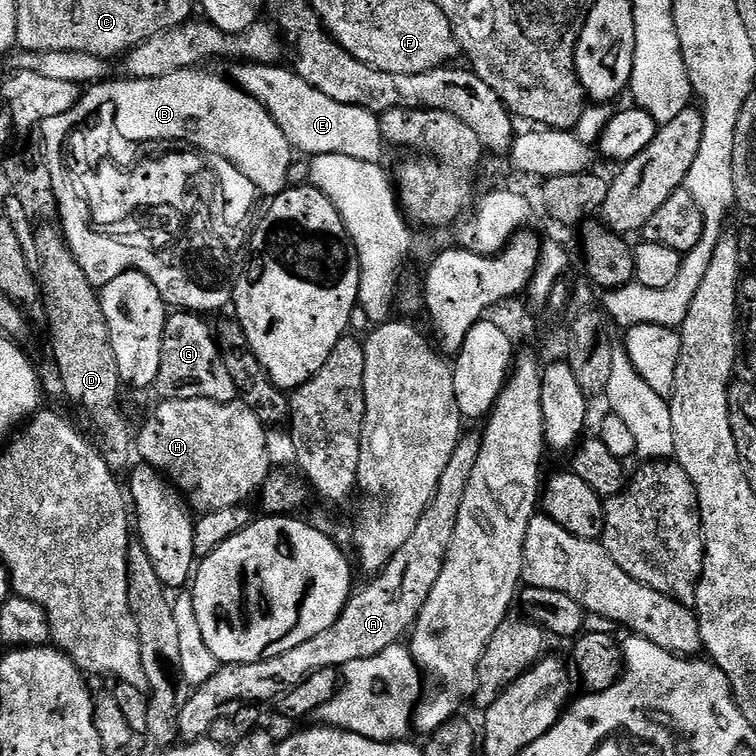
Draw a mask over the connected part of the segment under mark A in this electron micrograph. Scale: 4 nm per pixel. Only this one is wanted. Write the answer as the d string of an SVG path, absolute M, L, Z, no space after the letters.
M468 430L463 433L438 481L436 496L426 506L414 532L388 564L369 579L372 581L361 592L360 589L353 591L338 622L334 622L330 630L314 634L314 638L302 642L302 646L286 650L286 654L258 662L217 667L213 676L188 697L176 723L181 741L203 740L218 718L231 720L243 707L265 706L271 700L279 702L286 694L290 694L290 690L294 690L294 686L302 686L310 674L327 668L342 670L350 662L374 658L382 654L382 650L399 645L403 641L400 639L409 635L422 606L426 606L426 598L430 598L430 590L434 590L434 582L438 582L438 574L442 574L442 566L448 560L454 526L458 522L458 506L462 506L466 482L470 482L474 462L478 462L480 438L479 431Z

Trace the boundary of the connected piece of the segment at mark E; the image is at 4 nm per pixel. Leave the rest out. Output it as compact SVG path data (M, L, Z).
M240 62L235 67L230 73L232 83L270 113L297 153L302 152L300 154L308 158L322 154L346 154L346 158L358 158L371 164L383 161L386 141L377 113L362 106L350 106L346 102L326 98L322 90L314 90L314 86L310 86L310 82L302 79L291 67L251 62Z

